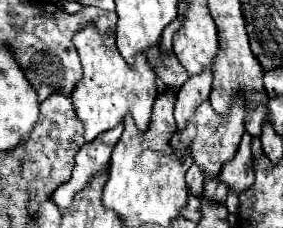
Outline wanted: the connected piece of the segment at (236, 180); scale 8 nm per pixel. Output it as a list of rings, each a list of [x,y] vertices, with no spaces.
[[[246,133],[240,141],[240,147],[236,151],[236,157],[228,163],[224,163],[220,171],[220,181],[232,189],[236,195],[246,191],[254,183],[254,167],[252,167],[252,155],[250,155],[250,143],[252,137]]]

